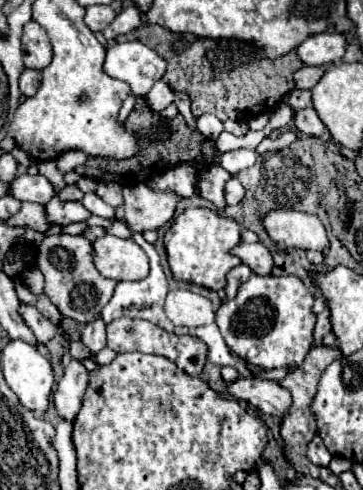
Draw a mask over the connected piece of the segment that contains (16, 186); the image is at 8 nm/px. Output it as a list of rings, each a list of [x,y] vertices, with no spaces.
[[[19,175],[11,181],[11,195],[19,201],[33,201],[45,205],[55,197],[55,189],[51,181],[43,175]]]

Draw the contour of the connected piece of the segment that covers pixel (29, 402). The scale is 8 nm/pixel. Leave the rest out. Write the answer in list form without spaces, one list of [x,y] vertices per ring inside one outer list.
[[[9,341],[1,353],[1,365],[3,365],[3,375],[7,379],[7,385],[13,389],[19,403],[29,411],[43,415],[49,409],[49,397],[53,389],[53,371],[49,361],[41,355],[41,351],[23,341]]]

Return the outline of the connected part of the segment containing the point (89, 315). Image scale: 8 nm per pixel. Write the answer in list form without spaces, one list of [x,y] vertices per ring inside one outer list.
[[[59,233],[45,237],[37,251],[37,267],[45,277],[45,293],[49,295],[49,299],[55,303],[55,307],[59,307],[59,311],[63,311],[63,315],[79,323],[89,323],[91,319],[97,319],[101,309],[109,303],[109,299],[115,293],[117,281],[107,279],[97,271],[93,263],[93,243],[83,235]]]

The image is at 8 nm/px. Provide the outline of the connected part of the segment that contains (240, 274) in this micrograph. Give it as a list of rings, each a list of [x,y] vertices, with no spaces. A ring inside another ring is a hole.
[[[237,265],[233,267],[229,273],[227,273],[227,287],[225,287],[225,293],[227,293],[227,299],[233,299],[237,295],[237,289],[249,279],[251,275],[251,269],[247,265]]]

